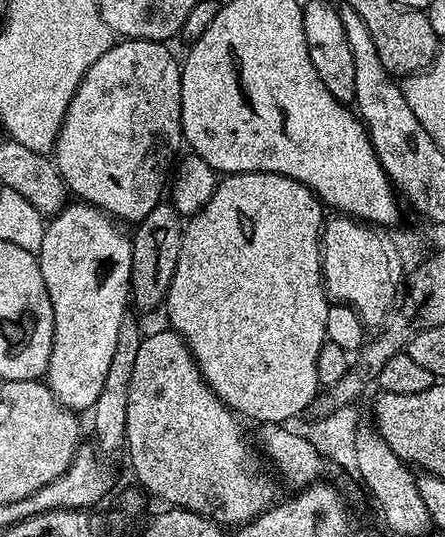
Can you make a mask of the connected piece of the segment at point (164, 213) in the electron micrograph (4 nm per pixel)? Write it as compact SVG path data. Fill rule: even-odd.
M169 201L158 203L142 222L133 227L132 241L132 272L130 273L130 292L132 302L142 310L154 310L163 305L166 293L172 284L172 276L176 272L176 260L180 260L180 244L184 229L183 215L172 207Z

